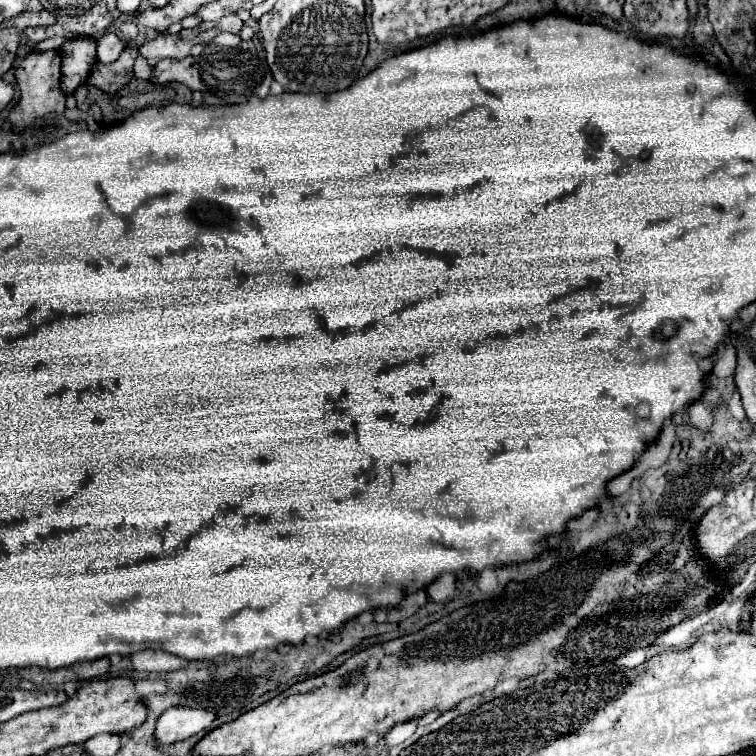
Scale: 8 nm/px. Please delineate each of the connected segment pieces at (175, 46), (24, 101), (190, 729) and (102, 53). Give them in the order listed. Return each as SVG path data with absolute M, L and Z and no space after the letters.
M202 31L192 39L182 39L180 35L168 35L168 33L160 33L156 39L144 41L138 51L142 57L146 57L146 61L150 63L150 67L154 67L158 61L170 57L170 59L184 59L186 55L190 55L192 45L202 43L204 39L212 37L210 31Z
M44 51L44 53L28 53L20 65L14 69L16 87L20 91L18 101L8 111L6 121L18 129L30 125L34 119L50 115L50 113L64 113L66 109L66 95L60 89L60 53L58 51Z
M172 707L164 711L154 727L154 739L158 745L172 745L184 741L214 721L214 715L204 709Z
M104 33L98 41L98 61L102 63L114 63L118 59L118 55L122 53L122 49L126 47L124 41L120 41L120 37L116 33Z

